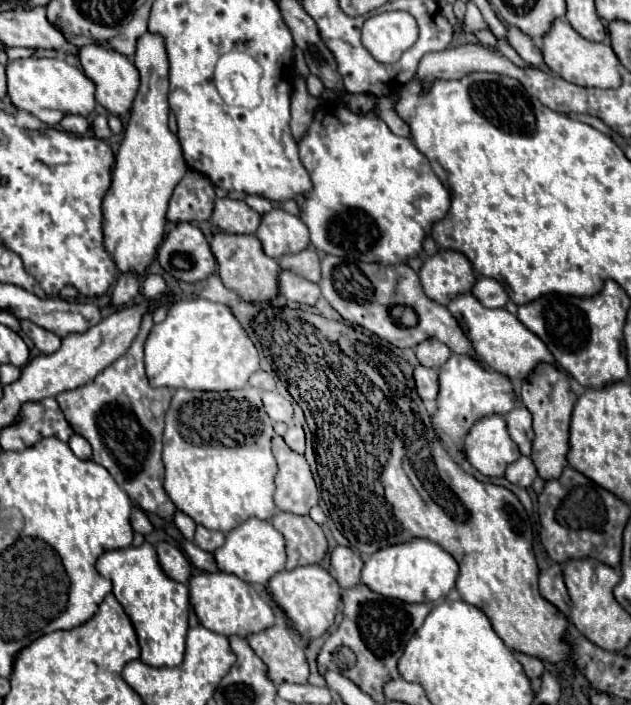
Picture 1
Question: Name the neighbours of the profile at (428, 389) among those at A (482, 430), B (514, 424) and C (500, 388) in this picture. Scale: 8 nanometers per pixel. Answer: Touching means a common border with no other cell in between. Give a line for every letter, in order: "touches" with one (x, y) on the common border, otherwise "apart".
A: apart
B: apart
C: touches (438, 383)

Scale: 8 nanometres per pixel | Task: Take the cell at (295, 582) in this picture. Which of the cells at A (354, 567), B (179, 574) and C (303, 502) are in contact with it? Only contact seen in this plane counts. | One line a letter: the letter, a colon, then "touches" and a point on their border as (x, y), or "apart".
A: touches (335, 579)
B: apart
C: apart

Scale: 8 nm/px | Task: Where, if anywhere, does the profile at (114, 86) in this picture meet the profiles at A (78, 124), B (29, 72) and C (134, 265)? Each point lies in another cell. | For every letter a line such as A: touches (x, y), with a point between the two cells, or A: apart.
A: apart
B: touches (89, 80)
C: touches (138, 83)

